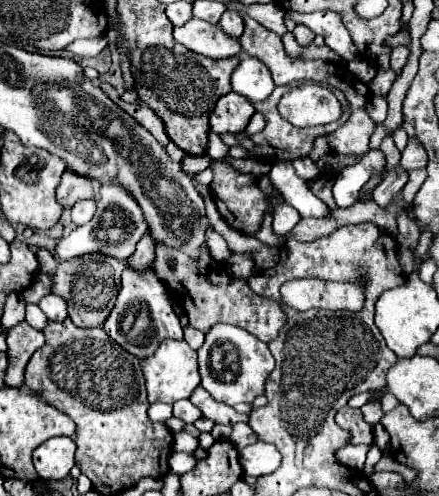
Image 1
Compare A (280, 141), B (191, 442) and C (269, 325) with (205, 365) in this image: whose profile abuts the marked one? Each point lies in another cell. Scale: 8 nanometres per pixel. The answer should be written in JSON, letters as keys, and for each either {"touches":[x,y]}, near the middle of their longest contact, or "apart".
{"A":"apart","B":"apart","C":{"touches":[242,327]}}

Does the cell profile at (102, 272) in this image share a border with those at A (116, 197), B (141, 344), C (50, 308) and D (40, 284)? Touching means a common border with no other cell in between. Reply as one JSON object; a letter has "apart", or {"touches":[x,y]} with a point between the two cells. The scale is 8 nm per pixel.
{"A":{"touches":[93,253]},"B":{"touches":[116,298]},"C":{"touches":[65,302]},"D":{"touches":[52,282]}}

